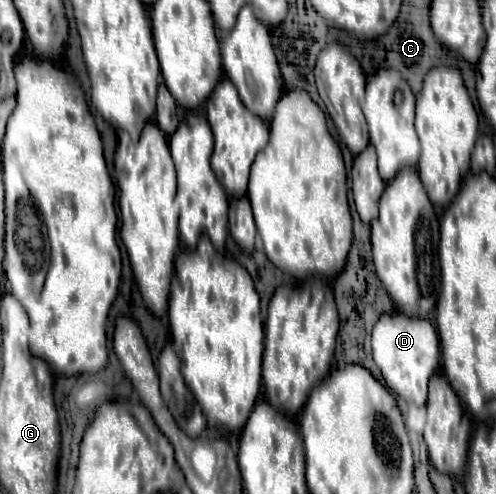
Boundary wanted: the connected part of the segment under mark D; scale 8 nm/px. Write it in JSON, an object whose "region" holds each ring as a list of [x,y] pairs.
{"region":[[[382,314],[372,330],[372,354],[388,388],[404,400],[424,404],[428,380],[440,368],[440,338],[430,318],[408,318],[406,314]]]}

